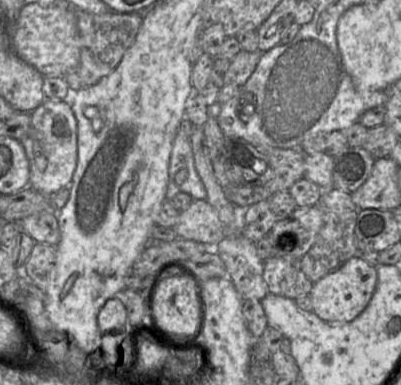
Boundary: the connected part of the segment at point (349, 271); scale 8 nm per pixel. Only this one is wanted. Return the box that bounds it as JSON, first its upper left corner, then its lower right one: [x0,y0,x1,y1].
[309,255,377,323]

